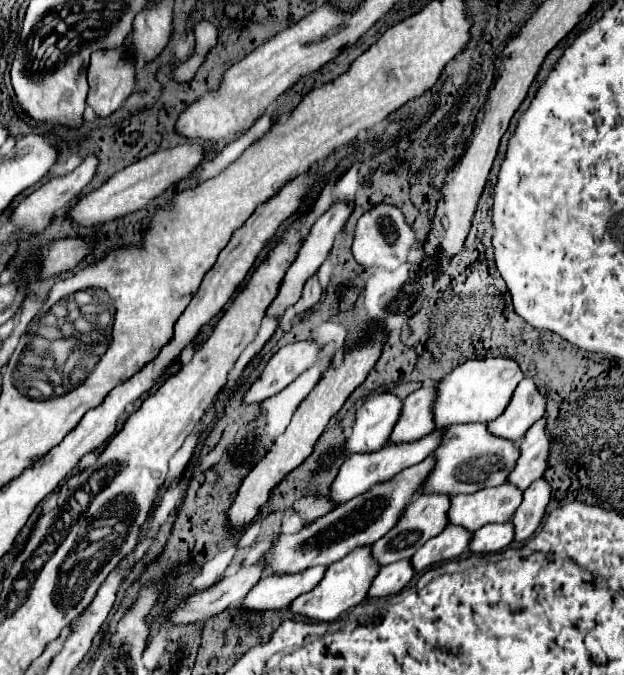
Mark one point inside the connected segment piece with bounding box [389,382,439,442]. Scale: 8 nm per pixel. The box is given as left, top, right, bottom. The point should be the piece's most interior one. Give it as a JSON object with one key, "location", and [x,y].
{"location":[417,420]}

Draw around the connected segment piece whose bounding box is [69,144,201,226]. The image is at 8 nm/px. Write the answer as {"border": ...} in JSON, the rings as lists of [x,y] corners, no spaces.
{"border":[[[181,144],[169,150],[159,150],[127,168],[123,168],[121,172],[117,172],[115,176],[111,176],[99,190],[89,192],[87,196],[83,196],[69,212],[71,220],[75,224],[83,224],[83,226],[93,226],[93,224],[103,224],[109,220],[115,220],[119,216],[125,216],[129,212],[141,210],[145,208],[155,196],[159,196],[161,192],[165,192],[169,186],[177,184],[179,180],[187,178],[197,164],[201,162],[201,146],[197,144]]]}

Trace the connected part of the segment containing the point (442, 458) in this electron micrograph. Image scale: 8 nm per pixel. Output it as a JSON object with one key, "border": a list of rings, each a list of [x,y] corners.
{"border":[[[453,424],[445,430],[441,446],[433,452],[437,456],[437,468],[433,470],[433,476],[425,480],[423,494],[437,492],[457,496],[457,494],[473,494],[487,486],[501,486],[513,472],[519,452],[521,450],[517,442],[493,436],[487,430],[487,424],[457,424],[457,426]]]}

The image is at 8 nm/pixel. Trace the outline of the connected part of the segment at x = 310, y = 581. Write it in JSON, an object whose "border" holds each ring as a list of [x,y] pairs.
{"border":[[[313,566],[297,574],[269,574],[263,576],[245,596],[243,606],[251,610],[287,608],[297,596],[311,592],[325,576],[327,566]]]}

